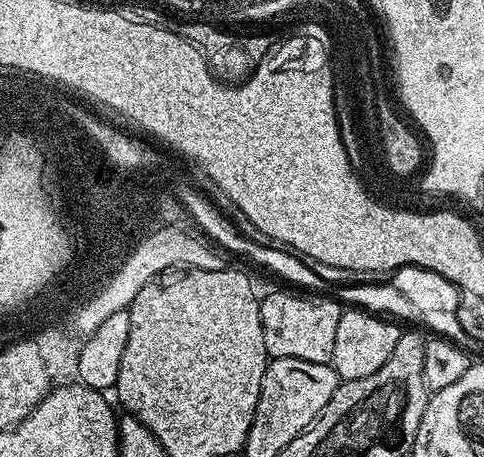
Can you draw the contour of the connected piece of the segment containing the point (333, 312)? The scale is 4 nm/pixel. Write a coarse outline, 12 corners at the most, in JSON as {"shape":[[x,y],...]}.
{"shape":[[263,294],[269,358],[331,362],[341,302]]}

